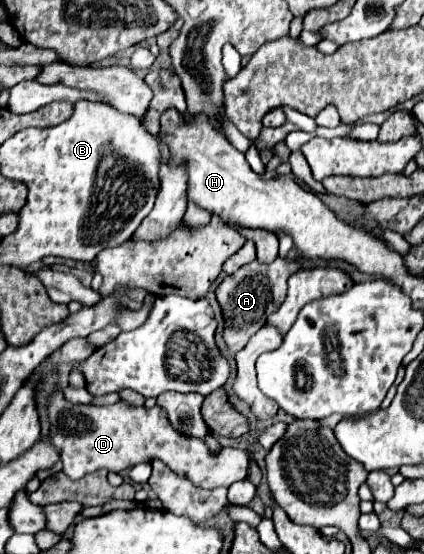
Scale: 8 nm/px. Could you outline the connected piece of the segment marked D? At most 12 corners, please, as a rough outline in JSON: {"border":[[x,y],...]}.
{"border":[[51,396],[51,440],[79,480],[161,458],[199,488],[247,478],[159,406],[73,406]]}

